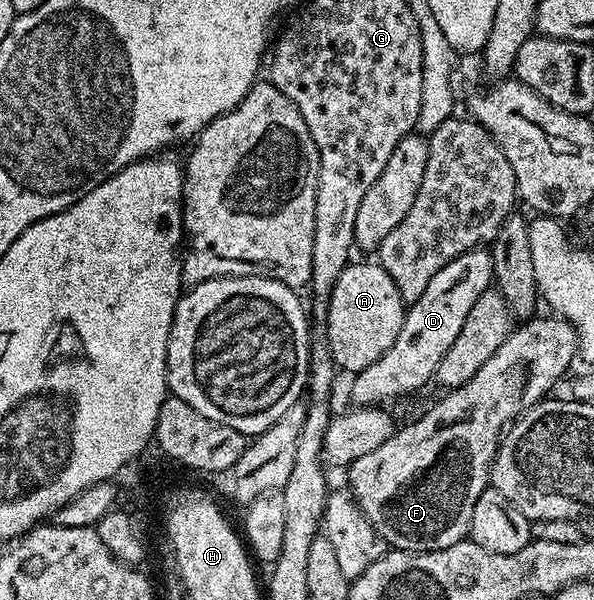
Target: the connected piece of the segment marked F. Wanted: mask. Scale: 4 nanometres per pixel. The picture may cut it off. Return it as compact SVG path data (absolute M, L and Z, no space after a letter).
M557 315L540 316L525 320L509 333L502 347L498 347L498 351L494 351L494 355L482 363L474 379L459 389L445 392L445 397L433 409L426 410L409 425L401 424L380 447L347 466L347 484L352 496L378 535L382 535L384 542L392 549L404 549L407 553L429 553L450 547L469 536L474 503L478 503L482 491L489 488L492 460L496 458L501 437L525 409L537 405L551 394L548 392L555 387L556 380L578 357L575 327Z

